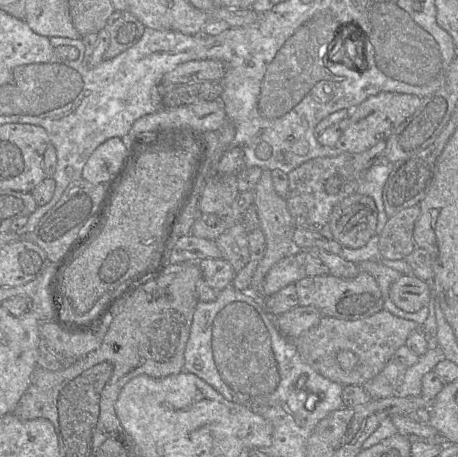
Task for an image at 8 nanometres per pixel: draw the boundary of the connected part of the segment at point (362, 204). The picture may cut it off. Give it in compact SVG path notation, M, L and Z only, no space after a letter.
M354 192L341 200L331 213L333 239L342 247L359 249L376 233L377 218L374 200Z

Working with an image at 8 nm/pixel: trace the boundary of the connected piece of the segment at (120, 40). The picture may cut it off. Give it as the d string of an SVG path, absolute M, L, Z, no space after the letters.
M115 10L104 27L110 36L110 44L104 59L112 59L135 45L142 37L145 28L131 13Z

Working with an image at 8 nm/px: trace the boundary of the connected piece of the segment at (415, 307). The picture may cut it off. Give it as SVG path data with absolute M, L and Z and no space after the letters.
M402 275L389 289L389 297L401 310L415 313L427 306L431 296L431 284L414 275Z

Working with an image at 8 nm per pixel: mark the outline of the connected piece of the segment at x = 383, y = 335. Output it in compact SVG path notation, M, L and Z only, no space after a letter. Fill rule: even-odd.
M382 309L358 320L323 316L316 326L303 332L293 342L301 358L325 378L342 386L364 386L384 369L395 352L405 346L410 333L418 328L419 325L414 321L399 318ZM342 350L349 350L357 355L358 362L352 370L346 371L340 367L336 356Z

